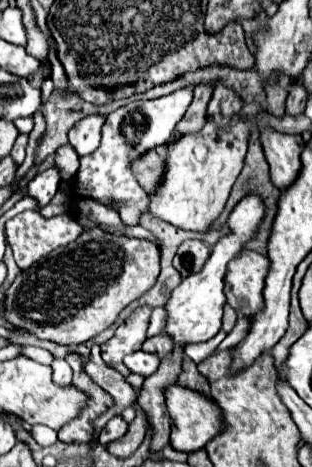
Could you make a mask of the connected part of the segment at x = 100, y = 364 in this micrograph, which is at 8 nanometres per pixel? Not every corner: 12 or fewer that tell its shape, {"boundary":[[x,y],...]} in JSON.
{"boundary":[[93,344],[85,372],[113,398],[113,406],[93,422],[91,446],[113,416],[137,400],[135,390],[103,362]]}

